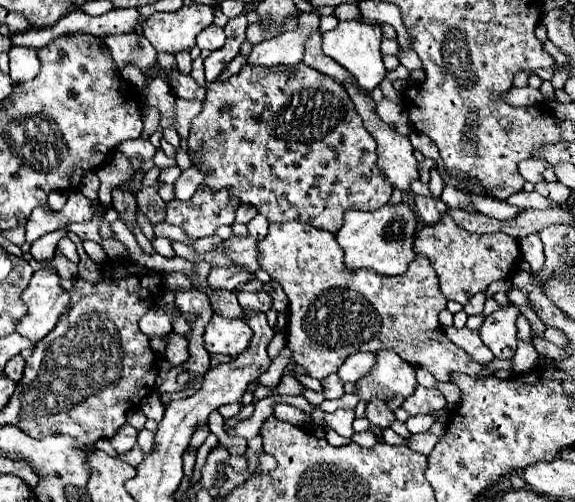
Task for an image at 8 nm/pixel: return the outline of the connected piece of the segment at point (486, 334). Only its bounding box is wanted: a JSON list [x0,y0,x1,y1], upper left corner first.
[479,303,517,359]

